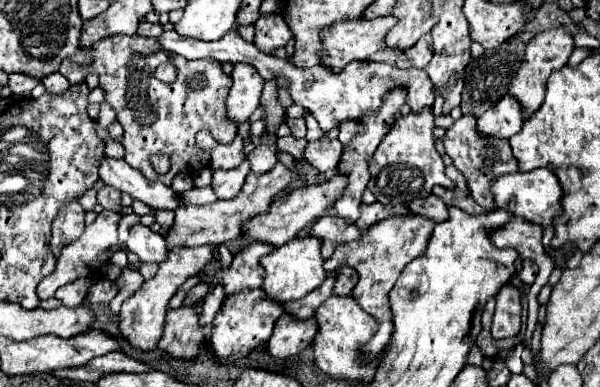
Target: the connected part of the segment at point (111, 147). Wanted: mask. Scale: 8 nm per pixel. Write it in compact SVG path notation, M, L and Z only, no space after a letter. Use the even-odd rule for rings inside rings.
M97 117L93 119L93 123L95 123L95 131L97 131L97 137L99 137L99 139L103 139L106 145L105 155L117 159L122 159L125 154L125 149L121 143L111 139L107 129L103 129L103 127L99 125L99 119L97 119Z

